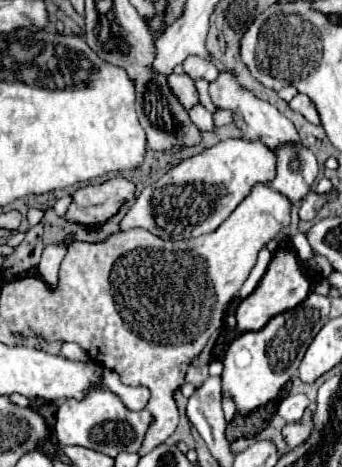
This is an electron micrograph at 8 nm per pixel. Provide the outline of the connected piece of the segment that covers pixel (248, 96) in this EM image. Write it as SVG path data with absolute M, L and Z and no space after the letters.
M221 70L217 80L213 80L209 84L209 94L211 94L211 100L213 100L215 106L225 108L233 114L233 124L241 130L245 140L259 140L261 144L265 144L269 148L277 148L277 146L287 144L287 142L299 142L299 134L297 134L293 122L287 120L275 106L271 106L269 102L257 98L251 90L243 88L237 82L233 72Z

